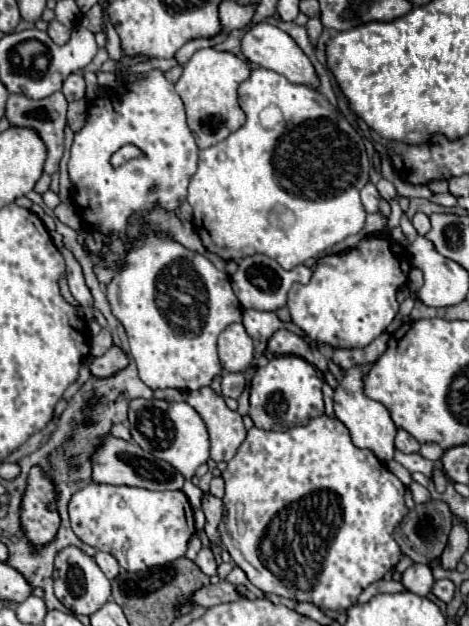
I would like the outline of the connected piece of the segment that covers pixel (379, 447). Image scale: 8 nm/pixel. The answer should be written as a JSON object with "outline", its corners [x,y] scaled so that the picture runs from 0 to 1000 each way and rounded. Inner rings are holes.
{"outline":[[[757,581],[753,588],[727,591],[731,604],[714,620],[710,652],[714,652],[714,665],[744,684],[753,709],[765,712],[765,716],[795,719],[800,728],[812,738],[825,741],[825,738],[838,735],[838,722],[842,722],[838,703],[842,703],[842,693],[846,693],[846,681],[838,677],[829,655],[812,642],[783,636],[778,626],[774,626],[774,601],[787,594],[787,588],[791,588],[791,581]]]}

